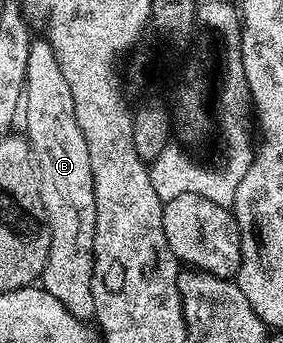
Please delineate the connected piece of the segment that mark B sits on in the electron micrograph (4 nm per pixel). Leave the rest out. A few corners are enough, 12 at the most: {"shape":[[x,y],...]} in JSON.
{"shape":[[32,38],[25,138],[49,221],[41,286],[90,320],[95,194],[69,81]]}

